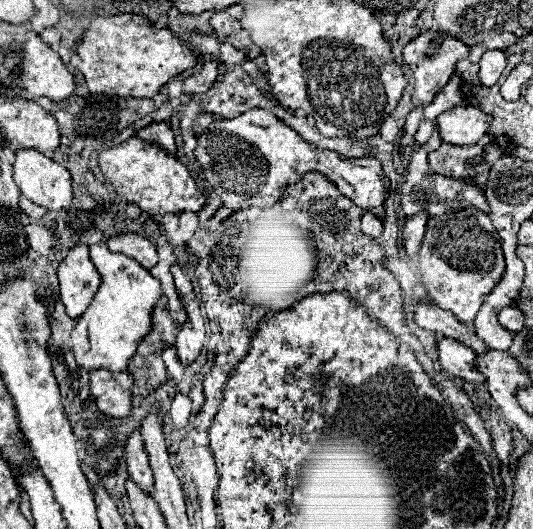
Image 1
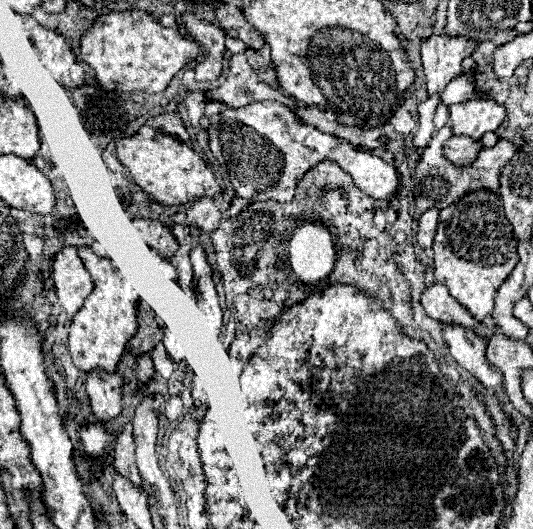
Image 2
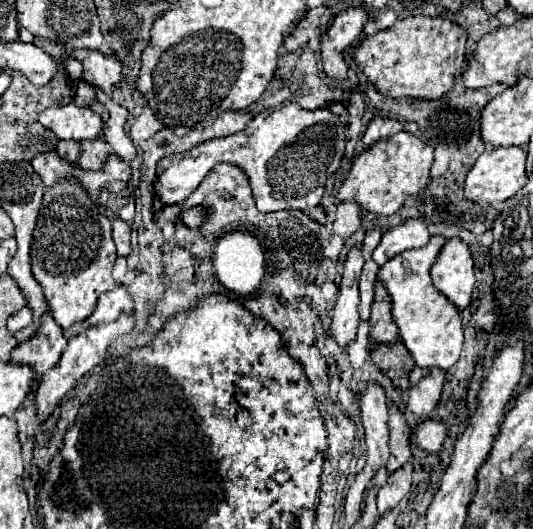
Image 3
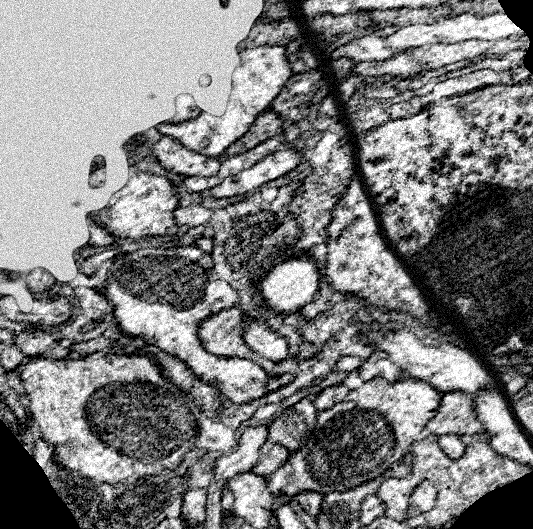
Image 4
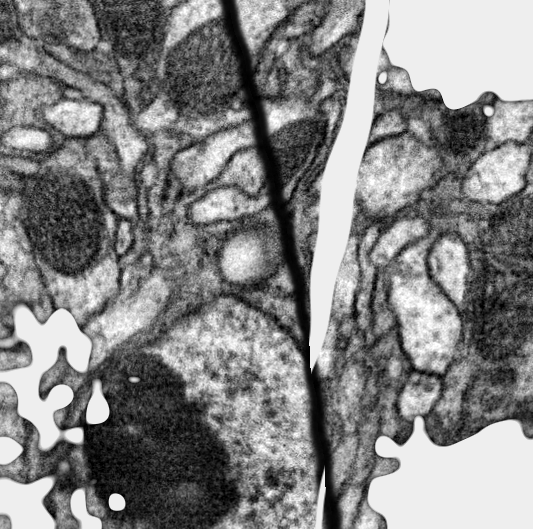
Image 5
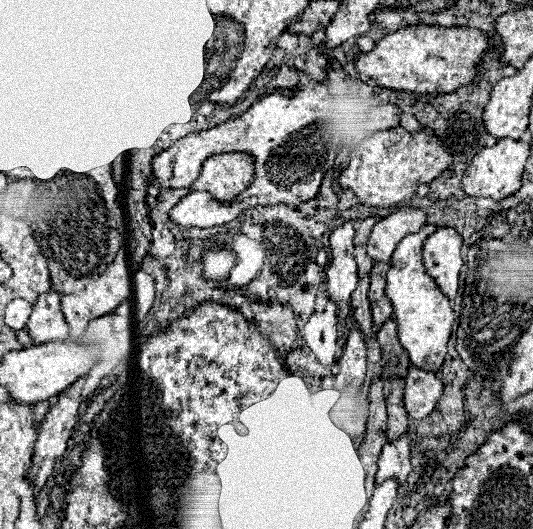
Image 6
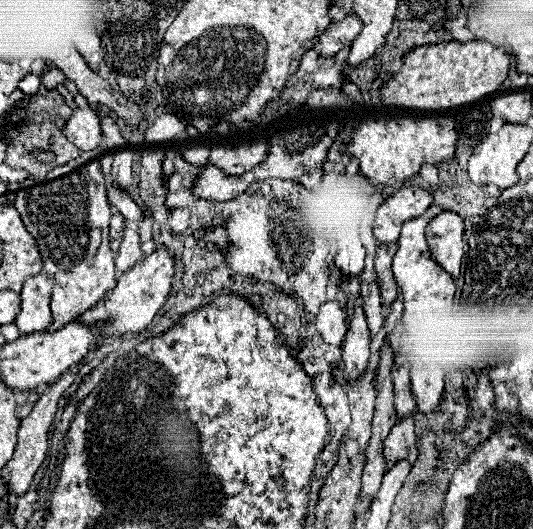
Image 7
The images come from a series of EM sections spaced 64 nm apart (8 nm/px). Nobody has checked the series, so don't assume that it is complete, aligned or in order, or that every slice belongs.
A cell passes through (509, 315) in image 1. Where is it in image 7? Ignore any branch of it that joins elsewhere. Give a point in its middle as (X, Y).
(5, 309)

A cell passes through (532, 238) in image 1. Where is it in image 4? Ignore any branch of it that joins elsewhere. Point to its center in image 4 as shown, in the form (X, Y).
(372, 508)

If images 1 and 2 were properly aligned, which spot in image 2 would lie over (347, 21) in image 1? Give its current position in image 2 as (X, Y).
(359, 15)

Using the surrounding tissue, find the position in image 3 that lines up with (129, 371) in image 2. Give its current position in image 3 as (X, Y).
(396, 368)

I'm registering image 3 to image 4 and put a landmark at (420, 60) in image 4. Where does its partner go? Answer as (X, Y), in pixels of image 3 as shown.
(362, 514)

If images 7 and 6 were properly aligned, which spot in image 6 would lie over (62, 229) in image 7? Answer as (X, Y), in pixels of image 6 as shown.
(72, 236)

